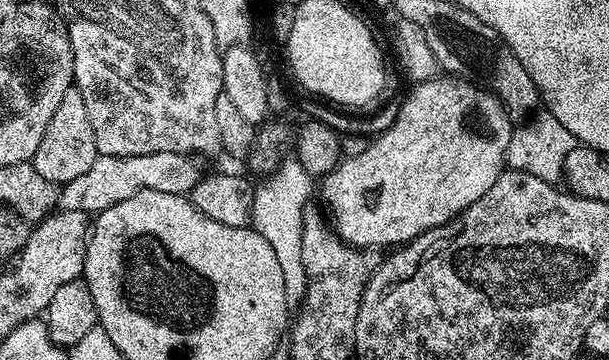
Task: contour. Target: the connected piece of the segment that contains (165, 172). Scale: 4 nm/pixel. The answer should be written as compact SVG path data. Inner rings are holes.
M148 153L133 155L127 159L117 159L111 155L99 155L98 159L88 169L88 173L80 181L81 186L90 187L82 191L78 199L87 208L104 208L116 205L127 195L135 195L141 191L159 191L160 193L176 193L189 196L190 191L202 178L203 168L198 168L199 160L193 155L180 153Z

